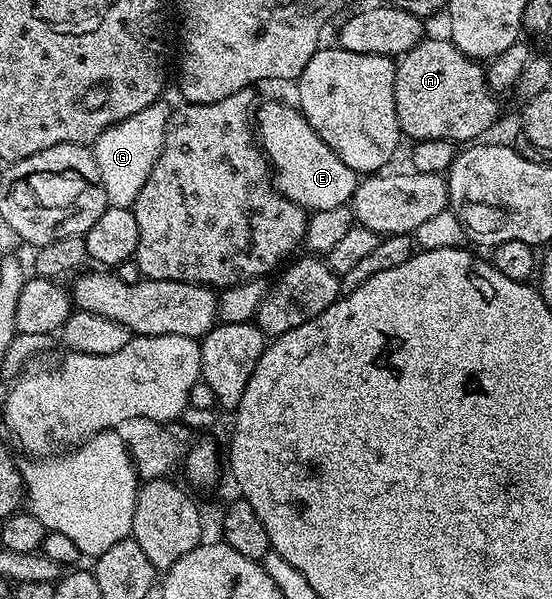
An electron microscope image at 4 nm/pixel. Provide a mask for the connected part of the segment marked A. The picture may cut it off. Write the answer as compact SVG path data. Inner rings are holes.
M431 35L421 39L413 49L406 51L396 61L396 74L394 75L394 107L398 111L398 123L400 124L401 134L403 134L405 138L412 137L411 140L413 142L425 141L426 139L446 139L453 143L472 143L477 139L483 138L480 136L482 136L483 133L495 123L496 116L500 113L500 105L496 102L499 101L497 94L489 89L486 79L484 78L484 70L485 66L481 64L477 58L467 57L450 39L444 38L443 41L442 38L431 37Z

